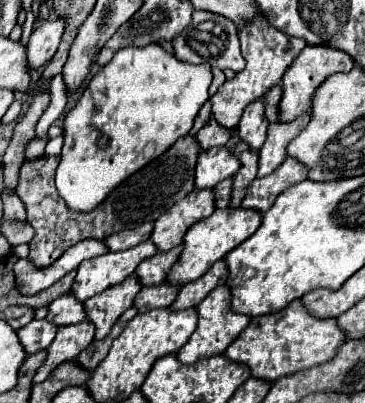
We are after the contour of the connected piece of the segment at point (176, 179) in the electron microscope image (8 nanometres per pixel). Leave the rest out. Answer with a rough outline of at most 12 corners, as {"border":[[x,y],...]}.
{"border":[[177,139],[99,207],[75,213],[53,181],[59,157],[27,159],[17,195],[47,267],[77,241],[155,221],[195,189],[201,151]]}

